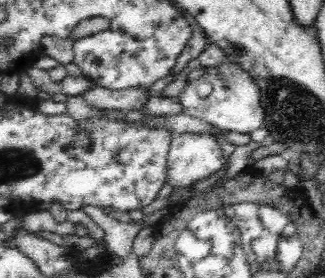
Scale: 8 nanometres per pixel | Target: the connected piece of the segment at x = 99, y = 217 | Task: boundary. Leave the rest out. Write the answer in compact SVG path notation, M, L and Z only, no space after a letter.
M82 205L80 210L104 230L105 235L102 240L106 242L109 255L116 255L123 260L132 253L133 239L142 228L139 224L115 220L107 216L98 205Z

